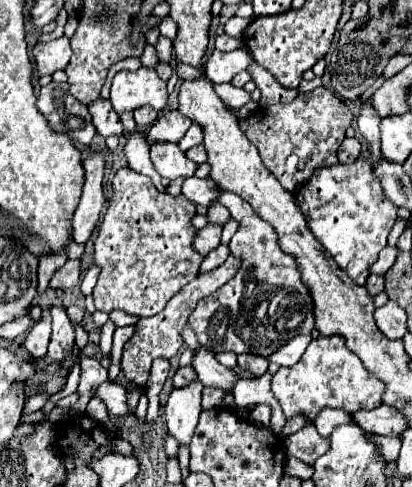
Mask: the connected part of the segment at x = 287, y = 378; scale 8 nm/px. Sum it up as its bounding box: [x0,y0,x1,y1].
[272,337,384,421]

